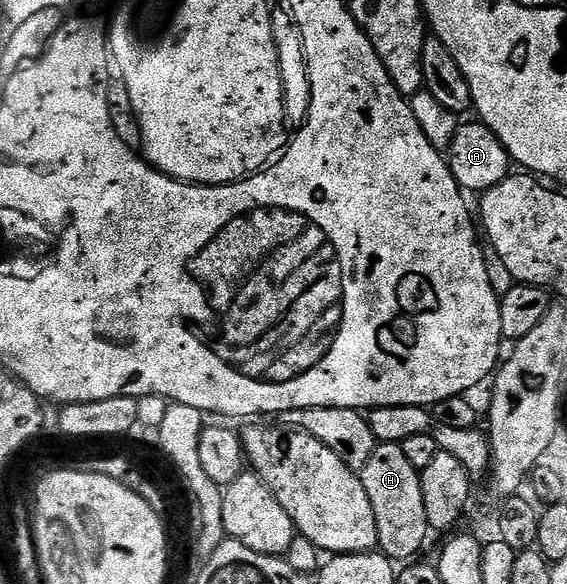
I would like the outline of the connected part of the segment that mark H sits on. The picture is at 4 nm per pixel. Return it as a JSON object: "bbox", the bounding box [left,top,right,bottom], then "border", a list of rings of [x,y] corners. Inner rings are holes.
{"bbox":[358,441,430,563],"border":[[[386,441],[377,444],[376,450],[366,459],[366,463],[358,471],[362,487],[366,487],[366,495],[370,498],[370,507],[374,507],[374,519],[378,527],[378,539],[376,540],[379,552],[389,557],[394,563],[408,563],[424,549],[428,541],[430,530],[426,519],[426,503],[422,503],[422,483],[420,482],[421,470],[414,468],[410,459],[406,459],[405,453],[399,443]]]}

